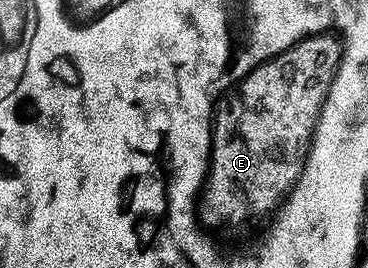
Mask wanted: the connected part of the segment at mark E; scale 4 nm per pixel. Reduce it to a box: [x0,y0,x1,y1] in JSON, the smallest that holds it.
[197,32,343,228]

